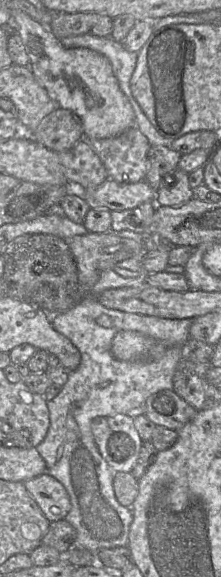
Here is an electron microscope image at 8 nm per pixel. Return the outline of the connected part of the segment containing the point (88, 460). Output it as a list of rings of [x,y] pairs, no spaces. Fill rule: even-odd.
[[[107,270],[91,289],[92,295],[84,297],[76,306],[52,315],[53,327],[67,337],[79,350],[81,362],[77,369],[70,371],[67,382],[61,387],[60,393],[47,401],[50,426],[44,440],[36,446],[37,451],[46,462],[46,472],[60,481],[66,488],[71,502],[71,509],[65,519],[76,530],[75,546],[97,553],[103,548],[127,546],[129,530],[133,521],[131,508],[122,506],[116,499],[113,479],[116,471],[101,456],[91,430],[92,420],[96,417],[112,417],[118,414],[136,417],[145,414],[146,400],[152,394],[161,390],[173,390],[173,376],[178,362],[182,359],[181,345],[189,339],[189,329],[193,319],[165,319],[157,316],[143,315],[109,309],[100,304],[96,298],[103,291],[111,288],[139,287],[146,282],[146,275],[139,278],[122,277],[113,270]],[[120,330],[138,331],[150,336],[166,347],[164,353],[157,359],[120,361],[113,357],[111,343]]]

